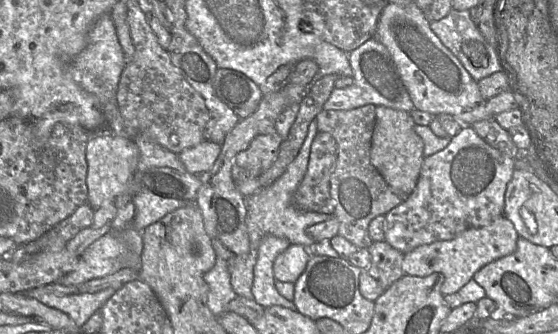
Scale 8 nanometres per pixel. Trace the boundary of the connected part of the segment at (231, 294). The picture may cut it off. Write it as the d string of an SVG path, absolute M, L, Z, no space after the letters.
M216 256L215 265L204 275L209 287L207 305L215 316L229 311L228 304L238 295L231 286L231 278L227 269L227 261Z

